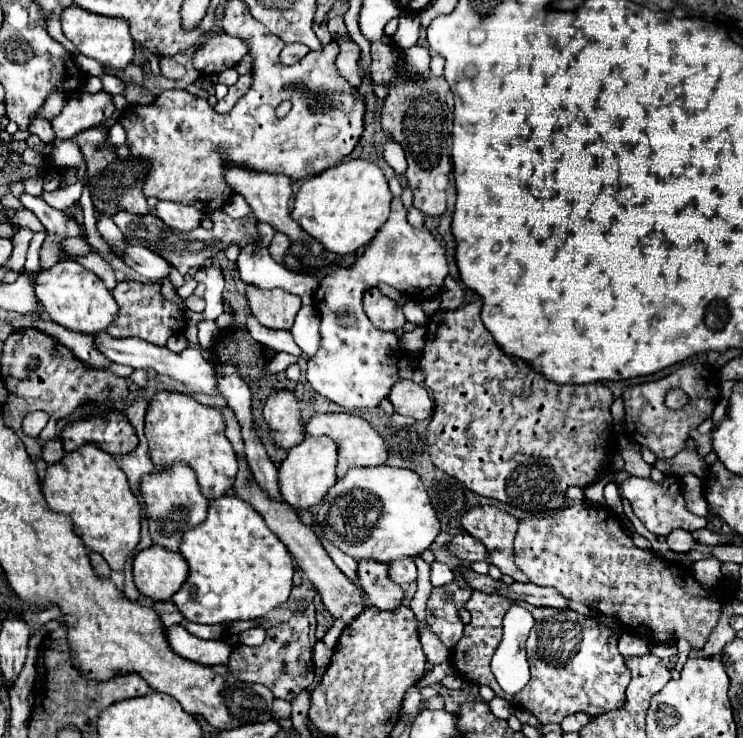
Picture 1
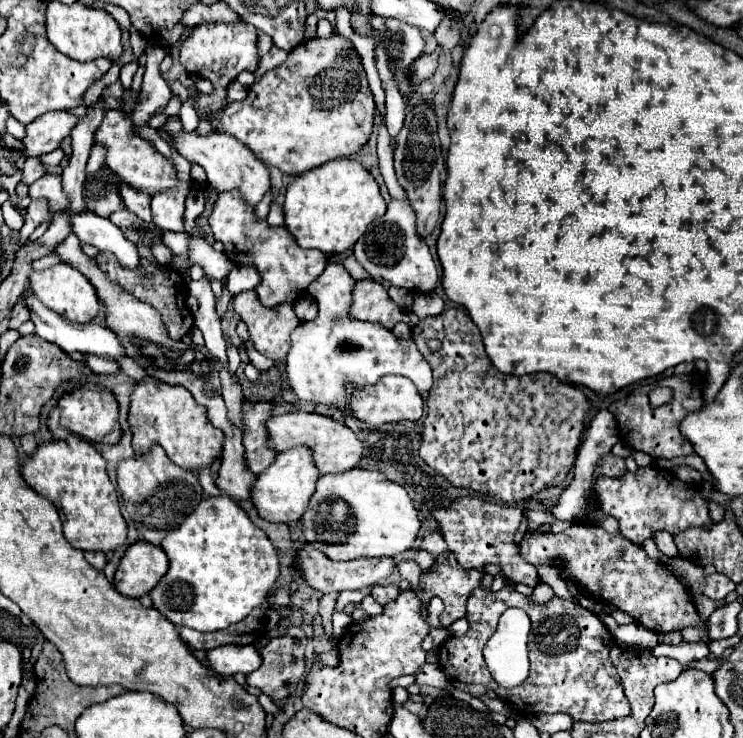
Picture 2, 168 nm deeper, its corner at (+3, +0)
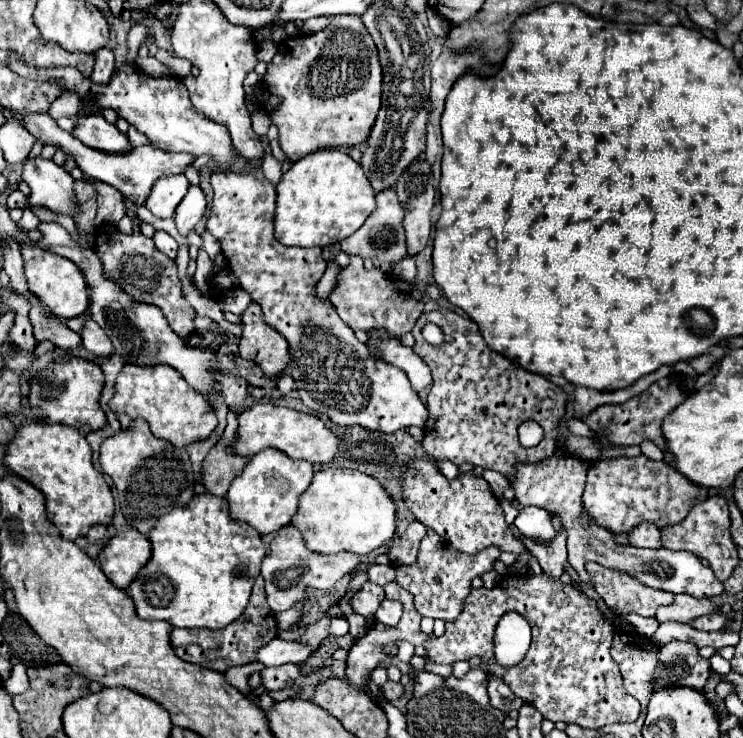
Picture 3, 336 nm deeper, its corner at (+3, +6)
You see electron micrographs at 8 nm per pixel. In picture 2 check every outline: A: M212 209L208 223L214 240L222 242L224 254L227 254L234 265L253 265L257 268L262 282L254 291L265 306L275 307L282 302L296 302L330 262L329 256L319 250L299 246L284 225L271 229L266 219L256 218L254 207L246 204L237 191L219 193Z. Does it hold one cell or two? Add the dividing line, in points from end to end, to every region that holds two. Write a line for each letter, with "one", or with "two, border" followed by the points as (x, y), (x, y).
A: one

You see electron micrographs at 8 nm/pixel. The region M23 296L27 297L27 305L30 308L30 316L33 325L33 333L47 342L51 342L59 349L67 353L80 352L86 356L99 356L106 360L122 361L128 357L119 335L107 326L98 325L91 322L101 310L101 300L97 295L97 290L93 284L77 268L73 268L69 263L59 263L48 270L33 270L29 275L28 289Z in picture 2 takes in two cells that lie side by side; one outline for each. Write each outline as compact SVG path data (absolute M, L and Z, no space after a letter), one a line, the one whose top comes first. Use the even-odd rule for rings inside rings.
M59 263L48 270L33 270L29 275L28 290L47 308L69 322L88 324L101 310L101 300L93 284L77 268L69 263Z
M28 289L24 291L23 296L27 297L27 305L30 308L33 333L43 338L43 340L59 346L59 349L66 352L67 355L80 352L86 356L99 356L100 358L116 362L128 357L121 340L119 340L119 335L115 334L114 330L110 330L104 325L94 324L93 322L79 324L78 322L64 320L64 318L59 317L59 314L56 314L56 312L42 304L39 298L36 298L35 294Z

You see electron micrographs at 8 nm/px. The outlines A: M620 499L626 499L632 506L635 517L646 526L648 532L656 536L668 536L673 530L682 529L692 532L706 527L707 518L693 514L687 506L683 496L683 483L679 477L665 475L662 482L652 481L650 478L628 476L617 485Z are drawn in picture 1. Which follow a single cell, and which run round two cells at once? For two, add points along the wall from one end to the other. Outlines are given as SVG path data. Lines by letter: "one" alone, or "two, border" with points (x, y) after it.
A: one

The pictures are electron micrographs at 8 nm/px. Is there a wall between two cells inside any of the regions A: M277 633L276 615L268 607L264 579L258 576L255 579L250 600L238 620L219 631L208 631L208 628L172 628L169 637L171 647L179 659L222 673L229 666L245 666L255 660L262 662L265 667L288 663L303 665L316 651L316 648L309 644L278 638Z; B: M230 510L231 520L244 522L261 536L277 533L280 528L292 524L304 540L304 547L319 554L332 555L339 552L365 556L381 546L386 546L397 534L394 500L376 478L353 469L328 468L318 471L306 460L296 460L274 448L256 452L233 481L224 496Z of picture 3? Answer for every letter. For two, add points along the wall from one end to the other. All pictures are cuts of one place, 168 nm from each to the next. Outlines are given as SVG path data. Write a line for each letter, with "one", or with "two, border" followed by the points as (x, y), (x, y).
A: two, border (277, 637), (265, 643), (255, 653), (256, 659)
B: two, border (316, 469), (310, 479), (310, 484), (298, 496), (296, 512), (290, 518), (290, 523)

